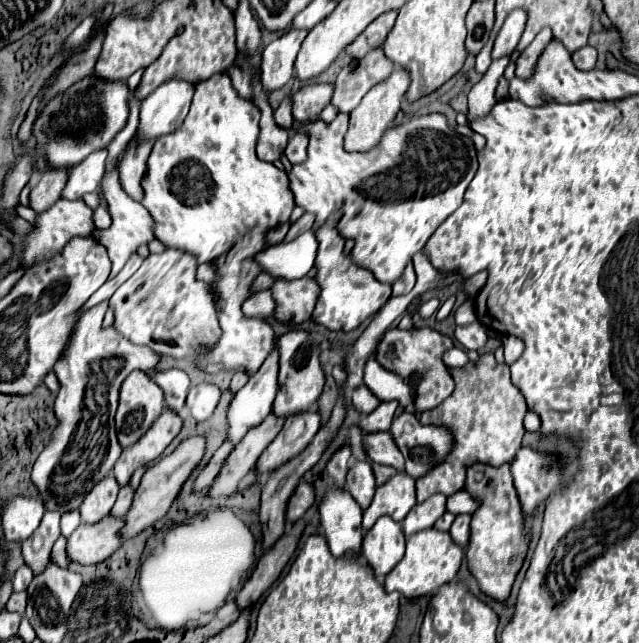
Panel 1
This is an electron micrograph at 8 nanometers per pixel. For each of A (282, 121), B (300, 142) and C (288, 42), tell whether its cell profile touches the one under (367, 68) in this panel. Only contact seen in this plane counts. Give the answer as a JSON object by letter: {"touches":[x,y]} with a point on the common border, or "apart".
{"A":"apart","B":"apart","C":"apart"}

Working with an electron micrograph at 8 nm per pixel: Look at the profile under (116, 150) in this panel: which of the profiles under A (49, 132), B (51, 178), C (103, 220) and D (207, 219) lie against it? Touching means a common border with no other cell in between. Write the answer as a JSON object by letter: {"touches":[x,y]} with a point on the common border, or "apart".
{"A":{"touches":[125,121]},"B":"apart","C":{"touches":[110,217]},"D":{"touches":[150,217]}}

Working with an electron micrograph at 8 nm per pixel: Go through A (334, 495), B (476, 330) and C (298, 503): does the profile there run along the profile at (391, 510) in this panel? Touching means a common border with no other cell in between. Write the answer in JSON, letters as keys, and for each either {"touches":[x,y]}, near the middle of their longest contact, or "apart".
{"A":{"touches":[361,522]},"B":"apart","C":"apart"}

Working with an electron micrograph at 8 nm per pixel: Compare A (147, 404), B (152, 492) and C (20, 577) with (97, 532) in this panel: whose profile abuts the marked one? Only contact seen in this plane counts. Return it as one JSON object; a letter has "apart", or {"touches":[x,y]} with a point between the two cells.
{"A":"apart","B":{"touches":[122,528]},"C":"apart"}

